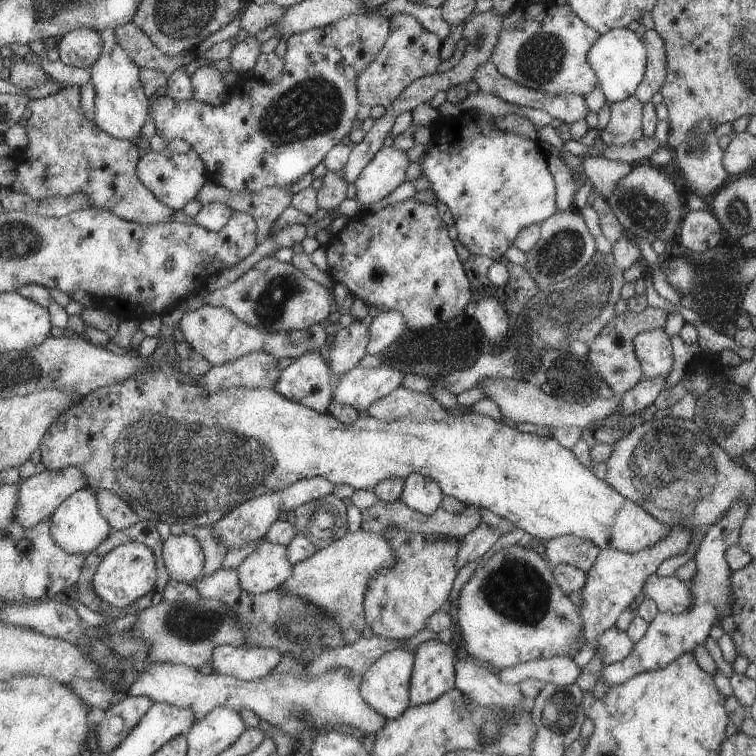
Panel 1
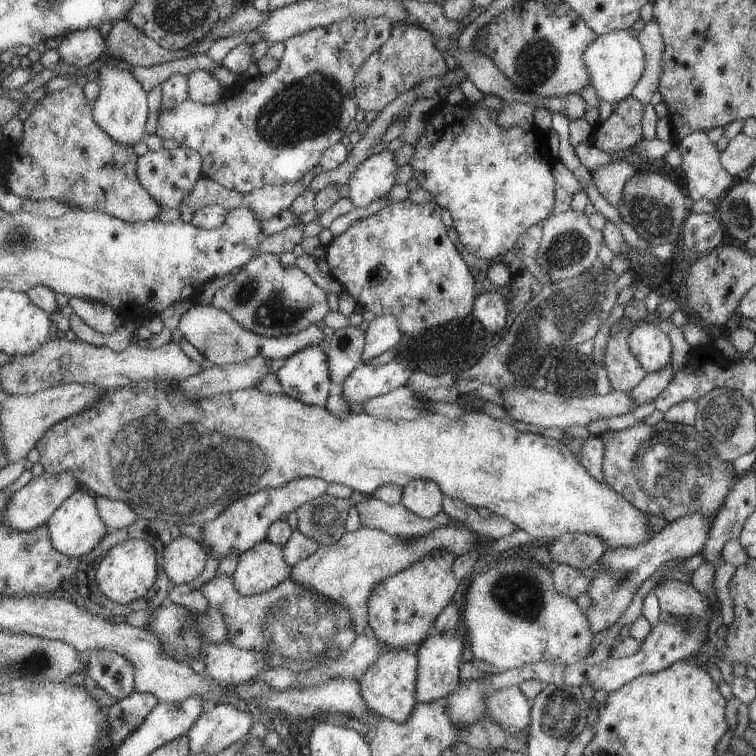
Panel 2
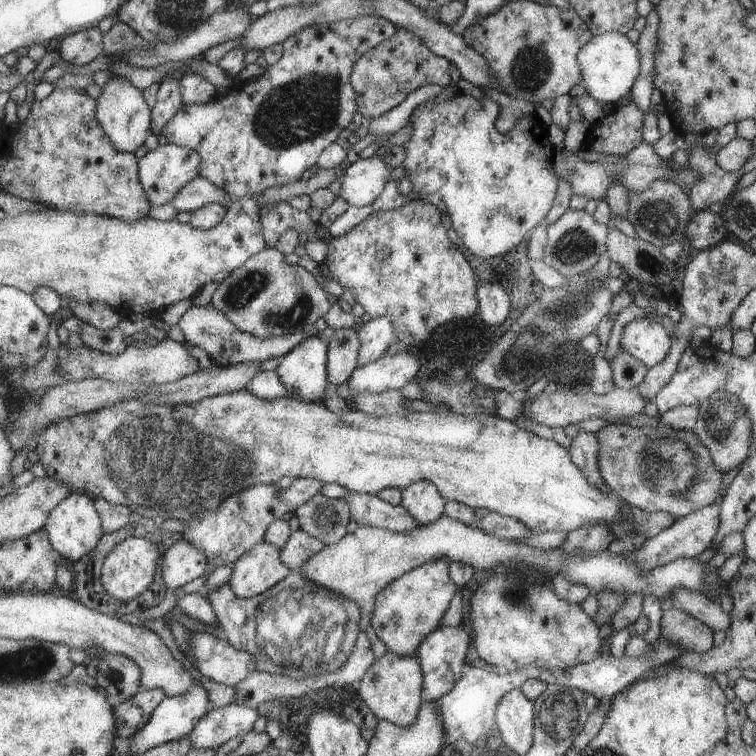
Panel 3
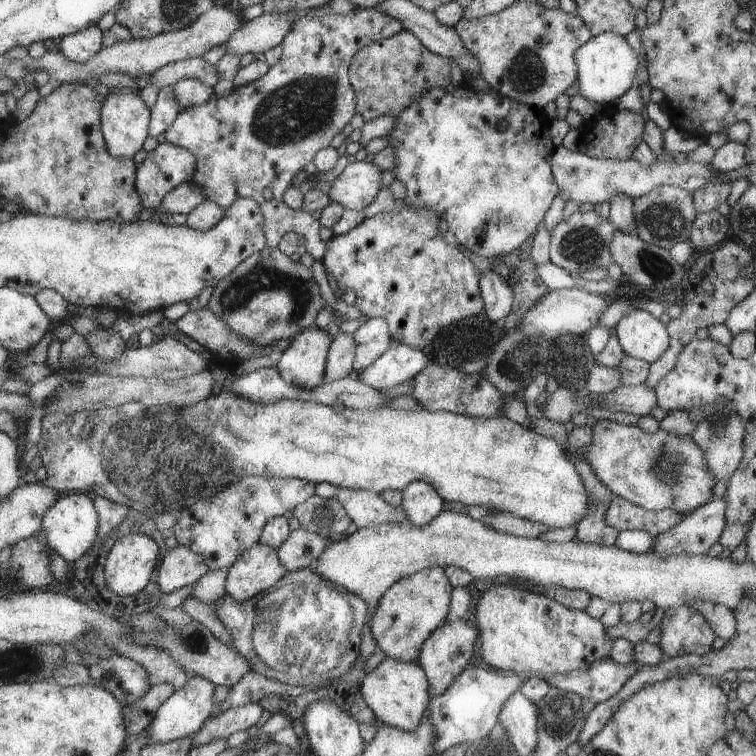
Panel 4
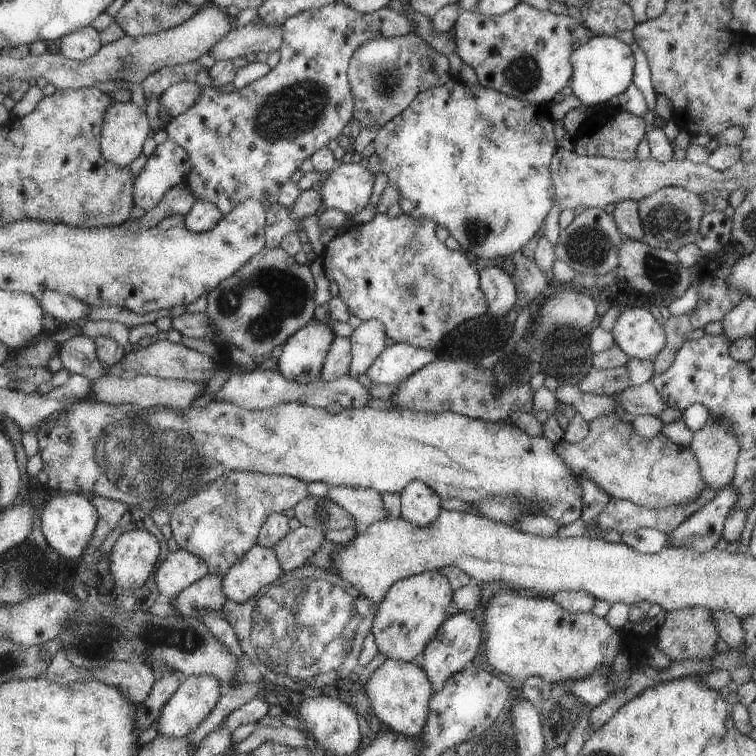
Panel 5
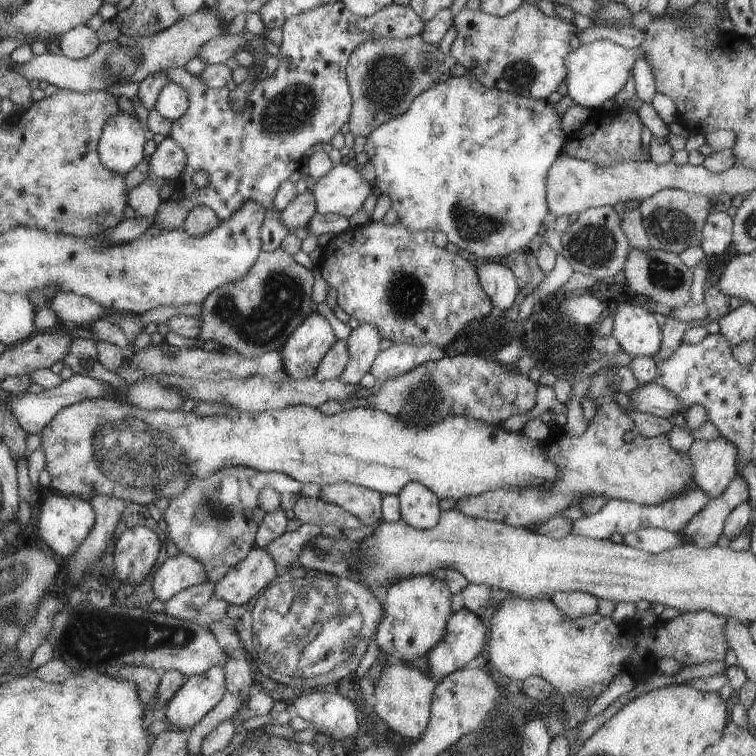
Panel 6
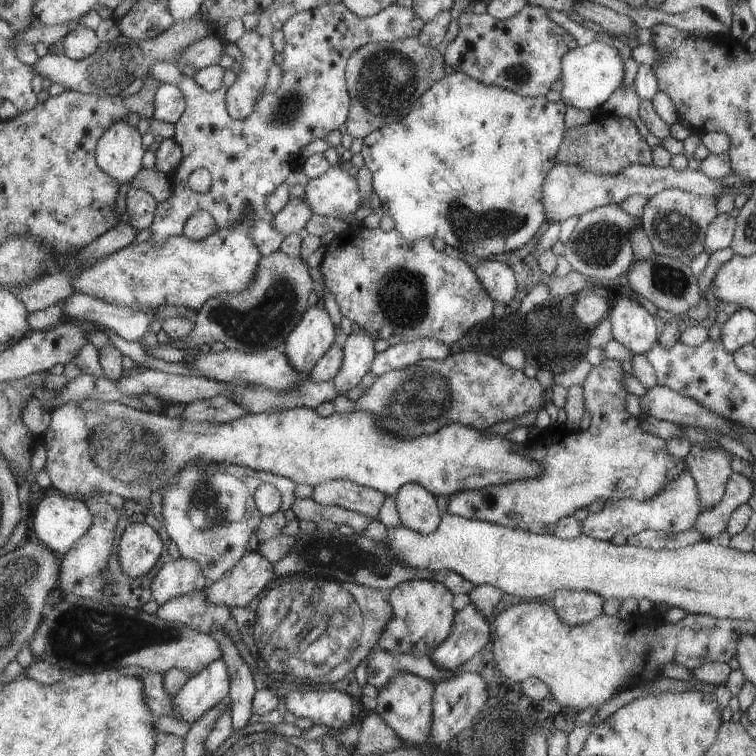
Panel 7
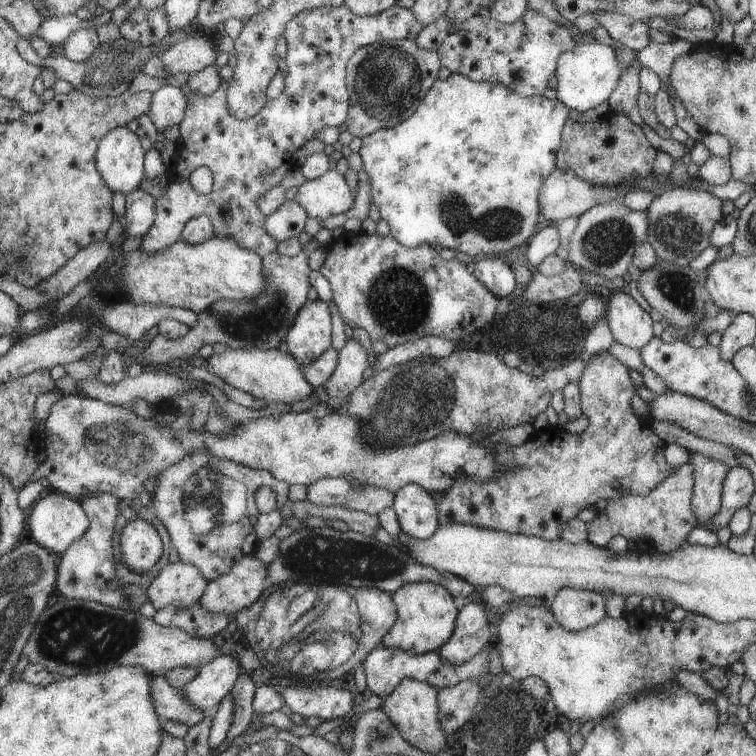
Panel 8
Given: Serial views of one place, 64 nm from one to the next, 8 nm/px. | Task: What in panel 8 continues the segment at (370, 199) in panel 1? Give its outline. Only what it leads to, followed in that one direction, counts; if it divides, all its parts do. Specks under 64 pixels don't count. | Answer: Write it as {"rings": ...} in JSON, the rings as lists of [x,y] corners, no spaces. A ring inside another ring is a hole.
{"rings":[[[327,170],[319,178],[304,181],[297,188],[294,200],[307,217],[320,220],[345,212],[353,202],[340,170]]]}

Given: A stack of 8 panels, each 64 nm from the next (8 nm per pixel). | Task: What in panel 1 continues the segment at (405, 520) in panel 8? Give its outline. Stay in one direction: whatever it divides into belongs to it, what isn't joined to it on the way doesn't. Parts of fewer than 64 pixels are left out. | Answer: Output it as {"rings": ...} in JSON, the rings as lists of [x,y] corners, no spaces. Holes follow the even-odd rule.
{"rings":[[[415,472],[403,481],[399,500],[411,510],[429,515],[441,505],[442,495],[442,489],[434,479]]]}

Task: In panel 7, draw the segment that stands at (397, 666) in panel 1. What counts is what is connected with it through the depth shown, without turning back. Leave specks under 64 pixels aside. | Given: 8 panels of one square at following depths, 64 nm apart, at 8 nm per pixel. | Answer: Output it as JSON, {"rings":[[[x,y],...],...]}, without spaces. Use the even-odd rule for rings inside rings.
{"rings":[[[395,672],[385,688],[377,690],[376,704],[373,709],[385,724],[411,746],[425,746],[430,738],[433,725],[433,698],[435,683],[409,672]]]}

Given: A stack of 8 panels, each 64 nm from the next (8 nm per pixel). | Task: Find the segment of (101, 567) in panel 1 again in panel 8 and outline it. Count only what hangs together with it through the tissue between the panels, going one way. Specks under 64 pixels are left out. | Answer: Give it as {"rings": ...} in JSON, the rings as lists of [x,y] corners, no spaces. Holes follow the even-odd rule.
{"rings":[[[141,517],[129,520],[118,534],[118,552],[133,572],[147,572],[163,552],[155,527]]]}

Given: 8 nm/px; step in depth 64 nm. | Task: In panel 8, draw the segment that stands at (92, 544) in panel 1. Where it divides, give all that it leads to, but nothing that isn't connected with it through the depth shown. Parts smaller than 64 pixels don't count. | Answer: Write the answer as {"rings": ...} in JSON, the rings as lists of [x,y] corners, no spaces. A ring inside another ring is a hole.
{"rings":[[[48,490],[29,508],[27,526],[31,540],[46,547],[47,550],[55,551],[55,554],[61,554],[86,532],[90,526],[90,518],[78,500],[58,491]]]}

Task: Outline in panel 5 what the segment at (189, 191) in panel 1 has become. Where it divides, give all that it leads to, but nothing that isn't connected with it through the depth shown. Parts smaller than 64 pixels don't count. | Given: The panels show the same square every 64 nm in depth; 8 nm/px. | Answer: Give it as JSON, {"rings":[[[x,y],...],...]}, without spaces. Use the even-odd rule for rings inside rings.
{"rings":[[[169,139],[158,144],[146,157],[134,182],[135,206],[144,212],[151,210],[169,188],[184,181],[191,170],[187,152]]]}

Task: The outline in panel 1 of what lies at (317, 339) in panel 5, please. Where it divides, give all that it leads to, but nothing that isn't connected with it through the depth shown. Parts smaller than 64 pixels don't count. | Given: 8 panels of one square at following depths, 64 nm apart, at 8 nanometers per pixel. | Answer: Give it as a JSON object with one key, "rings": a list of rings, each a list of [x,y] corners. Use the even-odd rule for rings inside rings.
{"rings":[[[306,352],[279,372],[272,388],[289,402],[321,412],[327,410],[331,400],[329,368],[319,352]]]}

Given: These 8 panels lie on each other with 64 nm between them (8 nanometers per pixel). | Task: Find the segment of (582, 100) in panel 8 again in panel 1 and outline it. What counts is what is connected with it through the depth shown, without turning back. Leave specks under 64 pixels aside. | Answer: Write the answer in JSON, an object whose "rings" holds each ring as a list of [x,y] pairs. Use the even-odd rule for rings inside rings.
{"rings":[[[628,27],[611,29],[603,33],[603,38],[595,42],[587,53],[587,59],[593,68],[595,75],[598,76],[598,87],[600,88],[605,101],[617,102],[634,94],[635,89],[645,74],[645,65],[647,60],[647,50],[643,42],[635,36],[635,32]]]}

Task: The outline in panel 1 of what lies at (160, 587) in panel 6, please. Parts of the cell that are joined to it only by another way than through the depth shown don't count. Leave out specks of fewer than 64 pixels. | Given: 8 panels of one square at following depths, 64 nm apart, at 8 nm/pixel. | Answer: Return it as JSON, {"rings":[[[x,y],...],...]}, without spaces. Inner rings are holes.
{"rings":[[[183,532],[180,535],[169,535],[162,541],[162,558],[169,578],[191,583],[201,574],[205,551],[194,535]]]}

